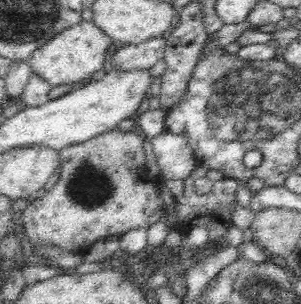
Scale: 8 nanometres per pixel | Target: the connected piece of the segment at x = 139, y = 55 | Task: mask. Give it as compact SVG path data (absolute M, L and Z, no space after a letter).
M162 36L139 44L126 44L112 50L112 68L115 70L143 70L151 68L164 55L167 40Z

